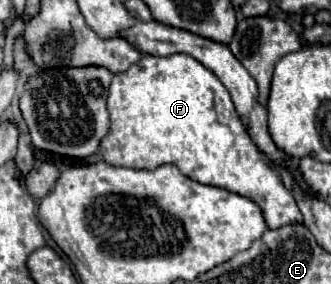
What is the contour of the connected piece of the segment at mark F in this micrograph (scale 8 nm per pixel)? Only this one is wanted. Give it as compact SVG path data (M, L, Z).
M145 54L127 72L113 76L107 108L111 130L99 146L99 154L107 164L133 170L155 170L163 164L175 164L191 180L229 188L257 200L269 228L301 222L293 194L251 142L229 92L193 56L171 54L161 58Z

